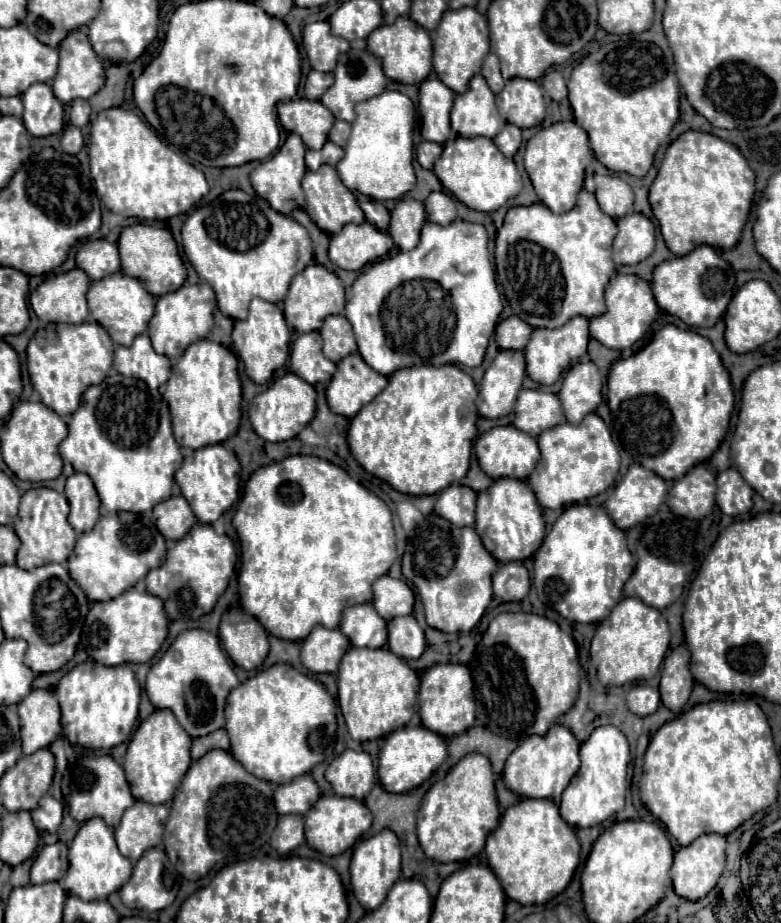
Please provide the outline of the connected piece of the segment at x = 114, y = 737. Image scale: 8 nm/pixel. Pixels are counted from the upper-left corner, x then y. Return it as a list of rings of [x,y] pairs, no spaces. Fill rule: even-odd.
[[[86,661],[68,671],[58,687],[56,699],[62,711],[64,737],[72,745],[82,745],[88,749],[110,749],[130,739],[138,719],[140,685],[134,671],[128,665],[122,667],[102,667],[94,661]]]

